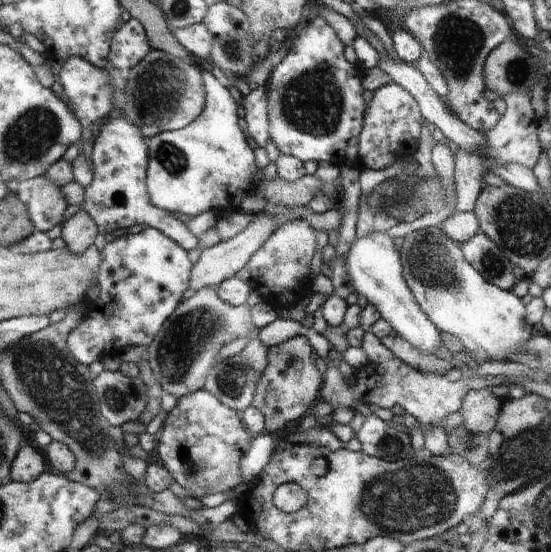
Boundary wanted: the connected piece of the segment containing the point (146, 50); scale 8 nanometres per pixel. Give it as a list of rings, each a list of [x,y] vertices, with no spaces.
[[[133,17],[115,34],[110,55],[111,68],[133,69],[145,61],[151,50],[152,45],[145,26]]]

